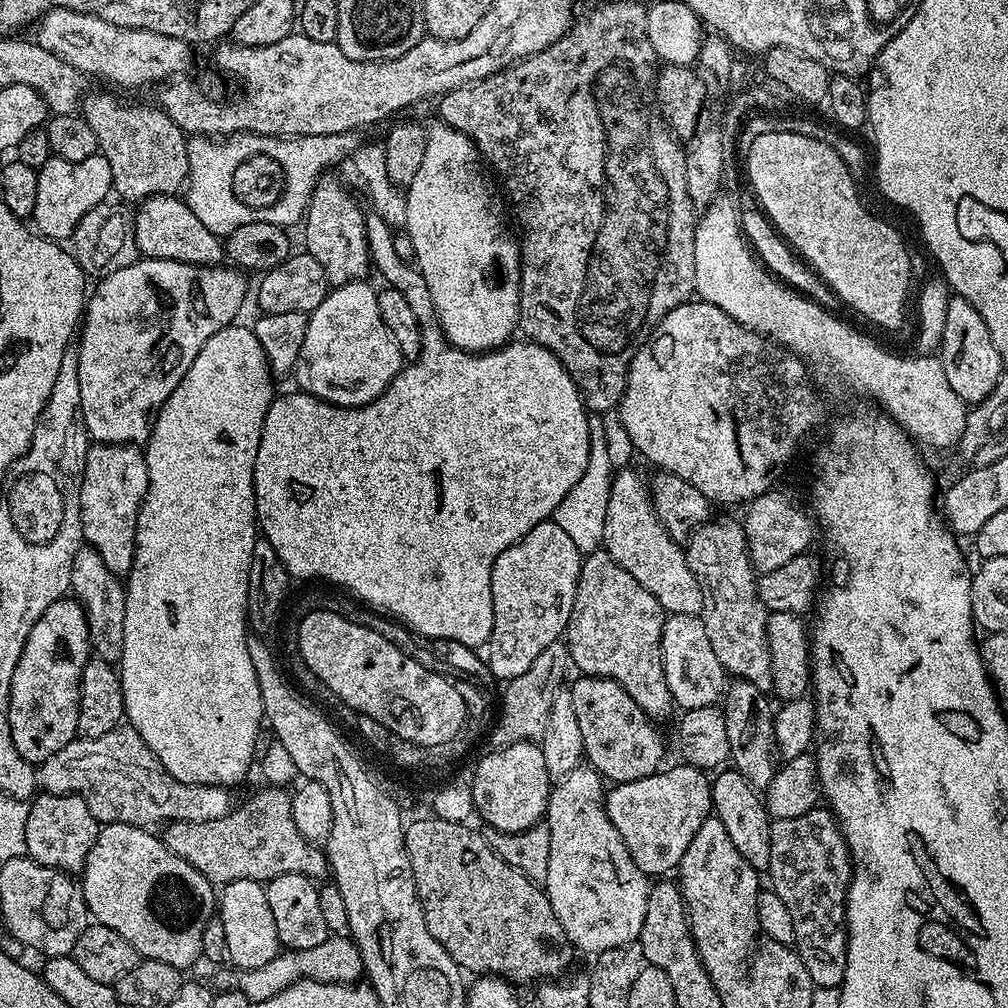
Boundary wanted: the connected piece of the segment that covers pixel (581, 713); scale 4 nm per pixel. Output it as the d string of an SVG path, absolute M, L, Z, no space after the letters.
M580 674L577 677L570 684L572 713L574 718L578 718L578 730L582 730L587 763L613 785L634 782L661 771L665 763L664 740L652 717L645 714L642 706L638 706L638 702L634 702L618 682L601 676Z

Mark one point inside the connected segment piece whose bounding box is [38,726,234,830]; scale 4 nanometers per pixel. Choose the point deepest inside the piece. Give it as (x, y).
(118, 776)

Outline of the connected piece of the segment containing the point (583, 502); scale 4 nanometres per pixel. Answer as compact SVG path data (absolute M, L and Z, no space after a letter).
M589 413L588 425L590 426L590 458L587 460L586 471L571 487L569 494L566 494L552 515L555 524L561 526L562 530L573 539L582 554L597 551L603 545L606 507L614 475L614 469L607 453L603 415Z

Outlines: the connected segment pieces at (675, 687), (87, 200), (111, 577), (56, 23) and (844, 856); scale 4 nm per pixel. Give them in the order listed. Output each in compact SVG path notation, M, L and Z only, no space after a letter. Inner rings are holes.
M671 614L664 621L662 630L662 670L666 670L666 684L670 686L673 705L677 709L716 706L726 691L726 673L714 646L710 646L710 634L706 634L703 615Z
M97 154L82 162L66 162L66 158L52 155L38 170L38 199L34 201L31 223L47 240L67 241L83 216L94 210L94 206L105 203L112 191L110 162L104 156Z
M82 546L74 554L74 566L70 566L71 595L84 607L88 619L88 633L92 639L93 653L99 659L115 661L124 646L124 619L126 618L125 585L121 577L108 569L106 562L93 548Z
M59 8L47 12L35 25L34 42L42 46L42 50L50 50L50 54L62 58L62 62L70 62L74 70L84 73L85 77L101 76L120 88L144 88L147 84L163 85L173 78L180 78L192 64L193 45L185 40L170 38L166 34L154 34L154 30L134 30L126 26L113 26L111 22L102 22L102 18L94 18L94 14L78 14L74 10Z
M827 807L811 808L805 816L793 820L772 820L770 826L770 866L766 876L772 879L771 891L782 898L790 919L794 922L794 947L802 958L817 988L839 988L846 974L848 949L848 923L846 923L846 898L852 881L852 854L849 852L840 824Z

